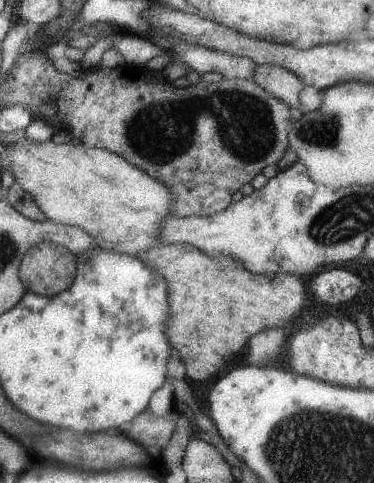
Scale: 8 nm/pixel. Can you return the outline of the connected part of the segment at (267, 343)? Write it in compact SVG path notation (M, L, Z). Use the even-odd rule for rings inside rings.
M269 328L255 334L250 338L248 364L267 366L285 351L286 339L282 329Z

